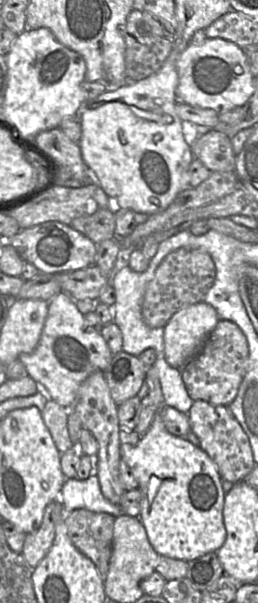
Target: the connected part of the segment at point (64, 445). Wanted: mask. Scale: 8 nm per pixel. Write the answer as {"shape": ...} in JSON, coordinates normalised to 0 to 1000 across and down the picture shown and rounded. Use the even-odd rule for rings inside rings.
{"shape":[[[202,662],[182,665],[171,678],[163,680],[167,698],[236,753],[271,746],[306,748],[306,731],[302,736],[291,738],[275,733],[267,725],[260,710],[267,683],[283,682],[267,682]]]}

